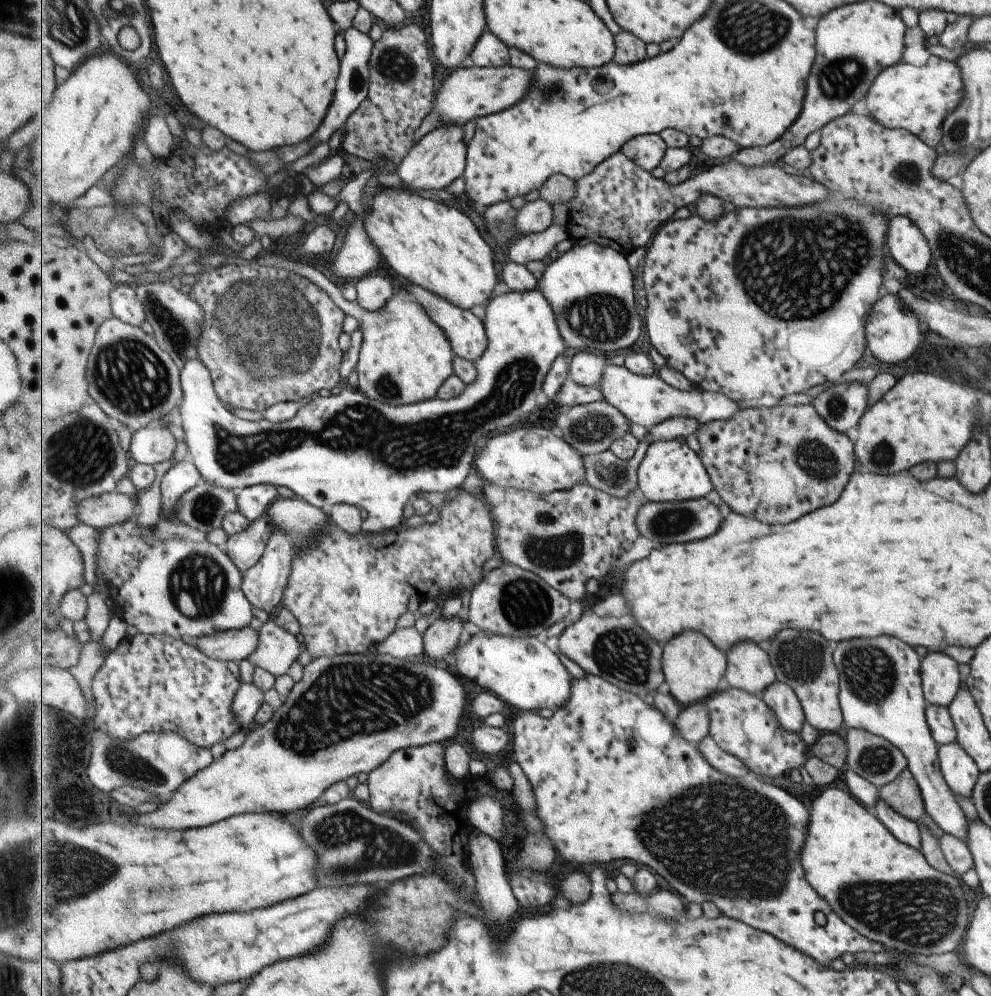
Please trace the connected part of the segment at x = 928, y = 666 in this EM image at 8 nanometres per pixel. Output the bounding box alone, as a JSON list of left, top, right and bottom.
[920,651,959,708]

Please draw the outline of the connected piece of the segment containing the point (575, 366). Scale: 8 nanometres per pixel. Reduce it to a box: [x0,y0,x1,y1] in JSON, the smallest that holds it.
[570,352,609,387]

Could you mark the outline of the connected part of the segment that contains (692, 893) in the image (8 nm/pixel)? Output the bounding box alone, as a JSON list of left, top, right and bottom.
[512,672,888,967]

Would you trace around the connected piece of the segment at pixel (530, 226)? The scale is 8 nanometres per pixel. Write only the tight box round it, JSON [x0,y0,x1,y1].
[518,199,553,236]

